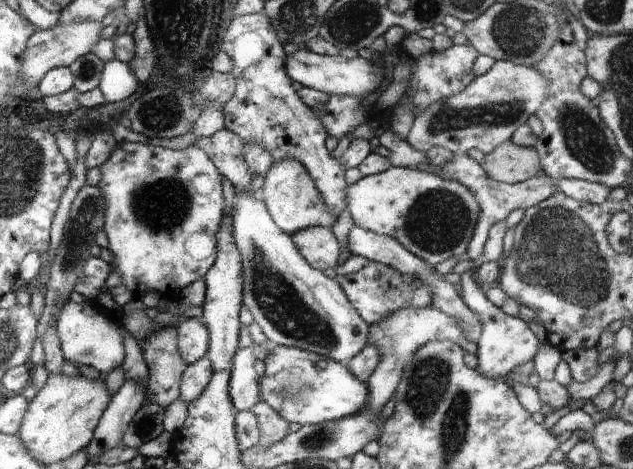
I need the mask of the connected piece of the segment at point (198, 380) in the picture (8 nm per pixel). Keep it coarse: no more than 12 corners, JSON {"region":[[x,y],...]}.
{"region":[[206,356],[186,365],[180,380],[180,399],[199,398],[213,373]]}

